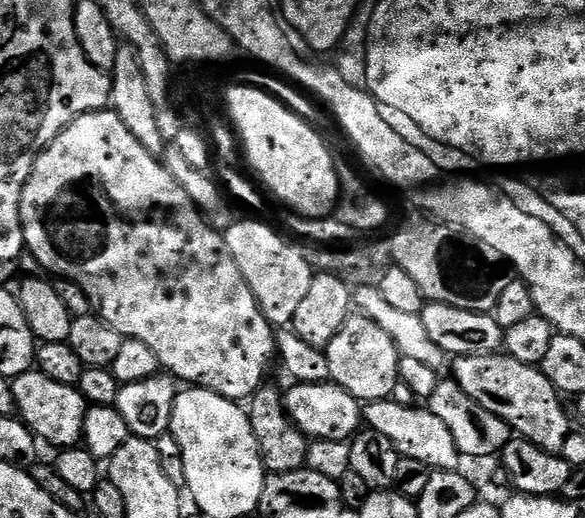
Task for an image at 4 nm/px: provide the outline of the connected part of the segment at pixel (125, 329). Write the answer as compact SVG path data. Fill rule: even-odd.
M112 109L93 111L81 115L76 121L69 123L47 147L42 150L36 165L22 191L22 232L26 238L25 250L34 257L39 268L44 272L51 271L54 277L72 279L80 284L91 304L100 312L101 319L112 329L119 331L127 339L144 341L152 353L156 353L159 368L165 369L175 379L186 385L204 387L207 391L215 391L220 397L237 400L238 387L257 389L267 382L266 370L270 362L275 362L275 328L266 320L252 289L244 281L234 258L226 250L226 240L205 223L203 212L194 206L188 193L176 181L169 166L159 156L148 153L136 137L128 130L128 125L120 121L120 117Z

